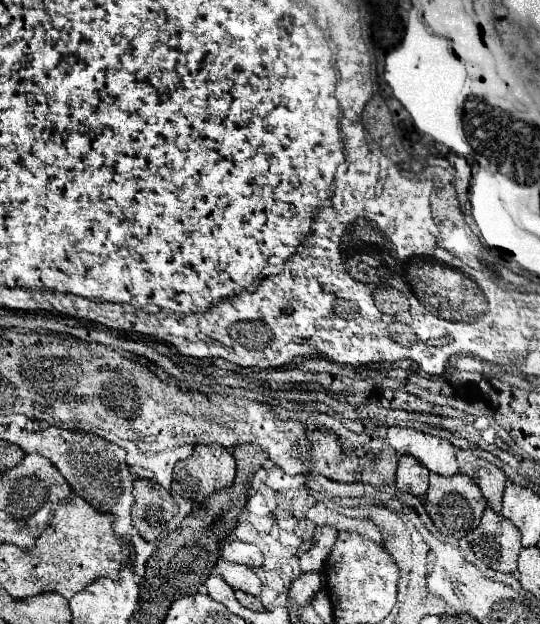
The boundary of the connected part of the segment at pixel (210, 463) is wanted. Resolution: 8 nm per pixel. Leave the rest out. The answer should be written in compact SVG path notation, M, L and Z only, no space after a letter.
M219 444L195 446L191 458L179 462L173 472L173 494L181 498L207 498L235 480L235 462Z

